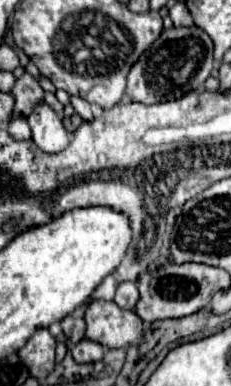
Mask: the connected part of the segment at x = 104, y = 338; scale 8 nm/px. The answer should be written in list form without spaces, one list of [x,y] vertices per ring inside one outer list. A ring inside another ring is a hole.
[[[90,300],[84,320],[86,336],[108,348],[126,348],[142,336],[142,320],[108,300]]]

